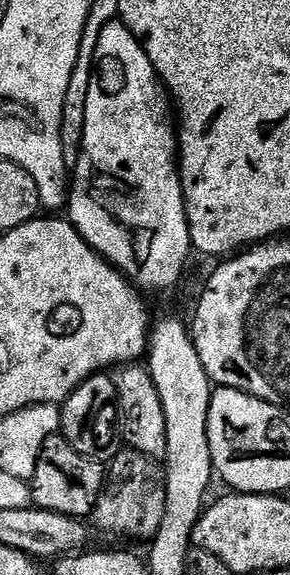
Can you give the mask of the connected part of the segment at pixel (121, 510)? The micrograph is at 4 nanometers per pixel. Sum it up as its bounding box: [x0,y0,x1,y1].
[95,449,167,539]

